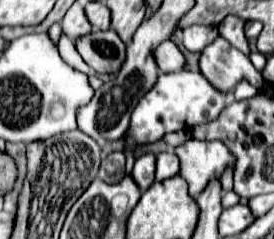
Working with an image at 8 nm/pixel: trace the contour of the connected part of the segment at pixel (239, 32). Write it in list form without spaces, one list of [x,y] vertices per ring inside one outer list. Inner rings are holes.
[[[227,16],[217,28],[219,28],[219,34],[231,44],[235,46],[237,50],[241,50],[243,54],[249,54],[249,44],[247,44],[247,38],[243,34],[243,26],[245,22],[237,16]]]

